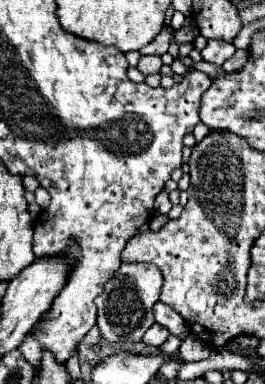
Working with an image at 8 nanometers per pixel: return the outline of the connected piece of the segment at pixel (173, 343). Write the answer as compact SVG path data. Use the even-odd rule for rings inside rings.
M171 335L171 337L161 345L161 353L167 355L167 357L171 357L171 359L181 359L181 357L179 357L179 345L181 345L181 341Z

